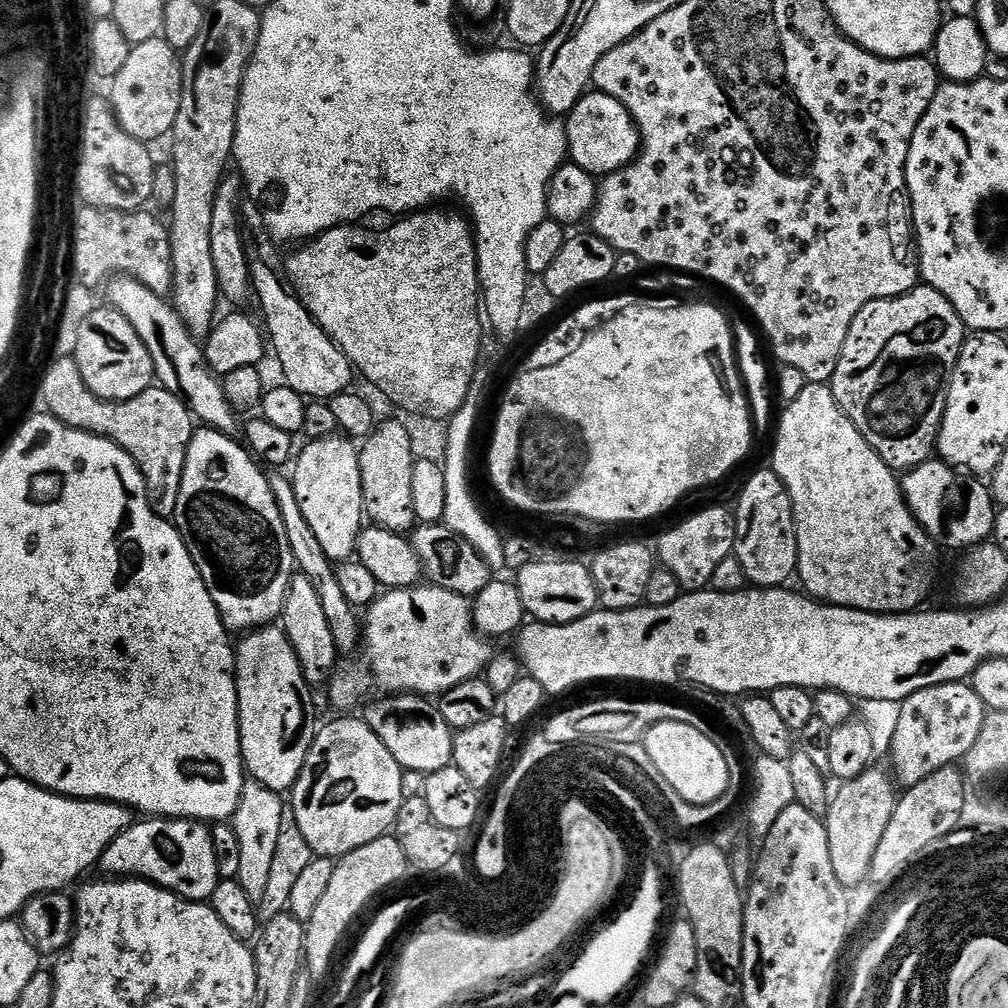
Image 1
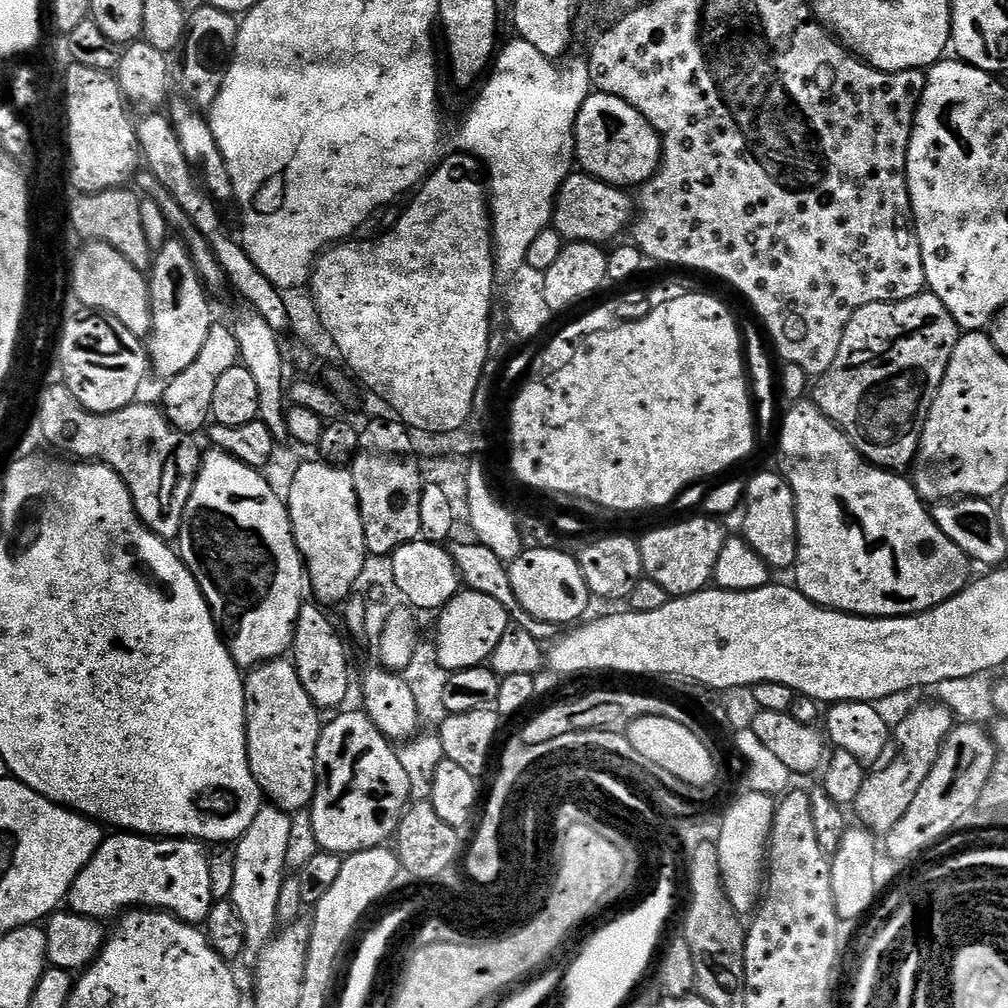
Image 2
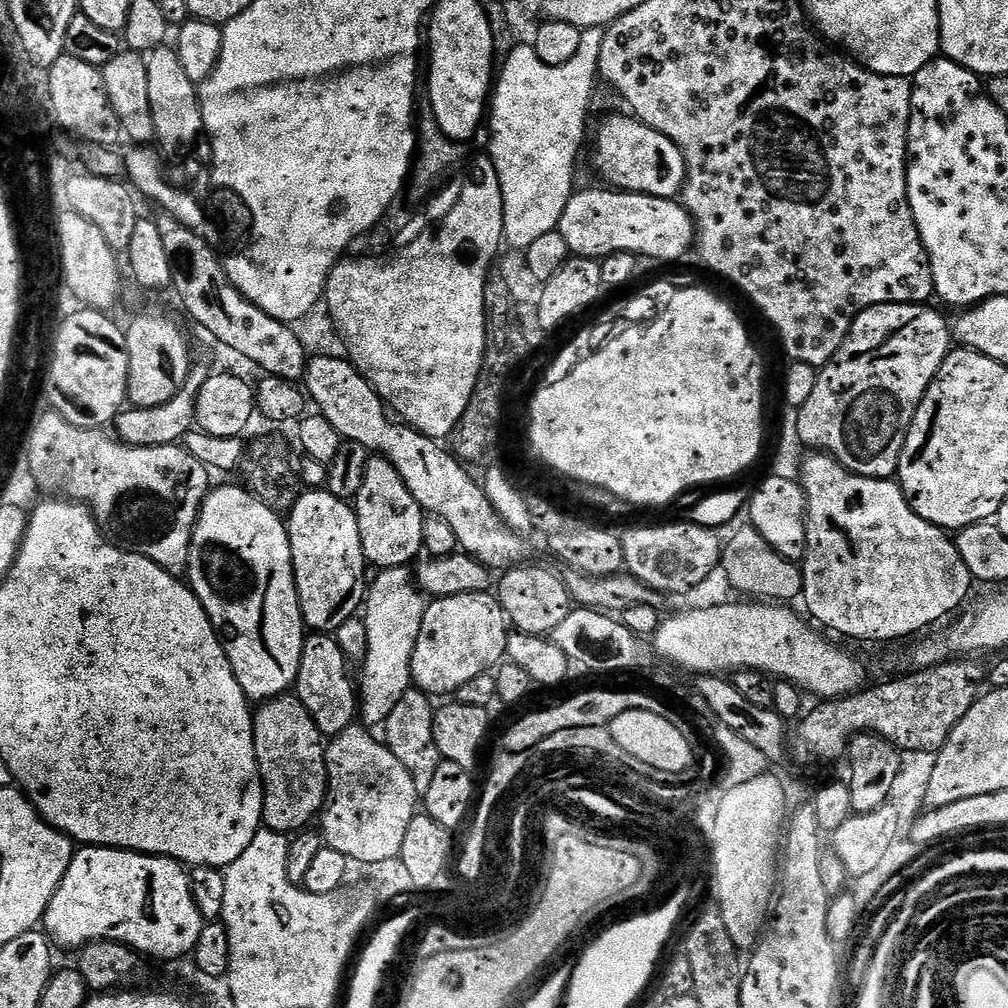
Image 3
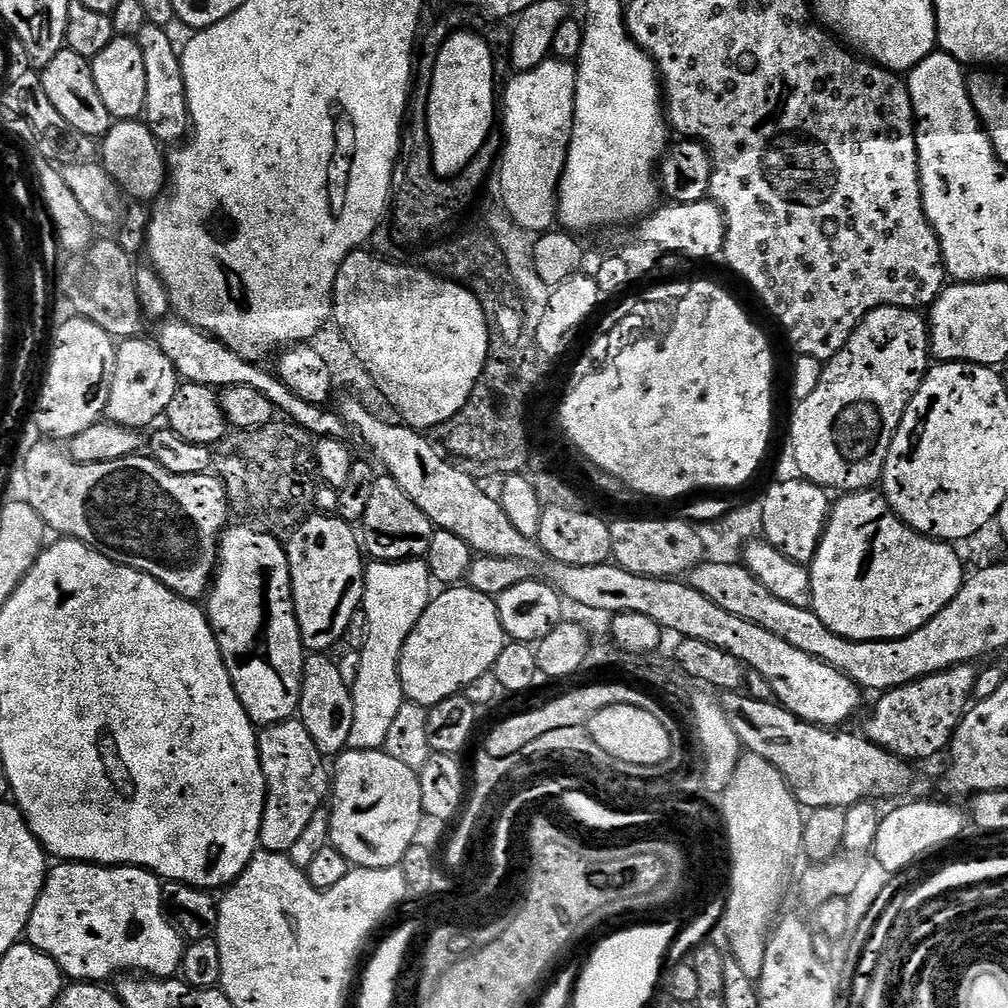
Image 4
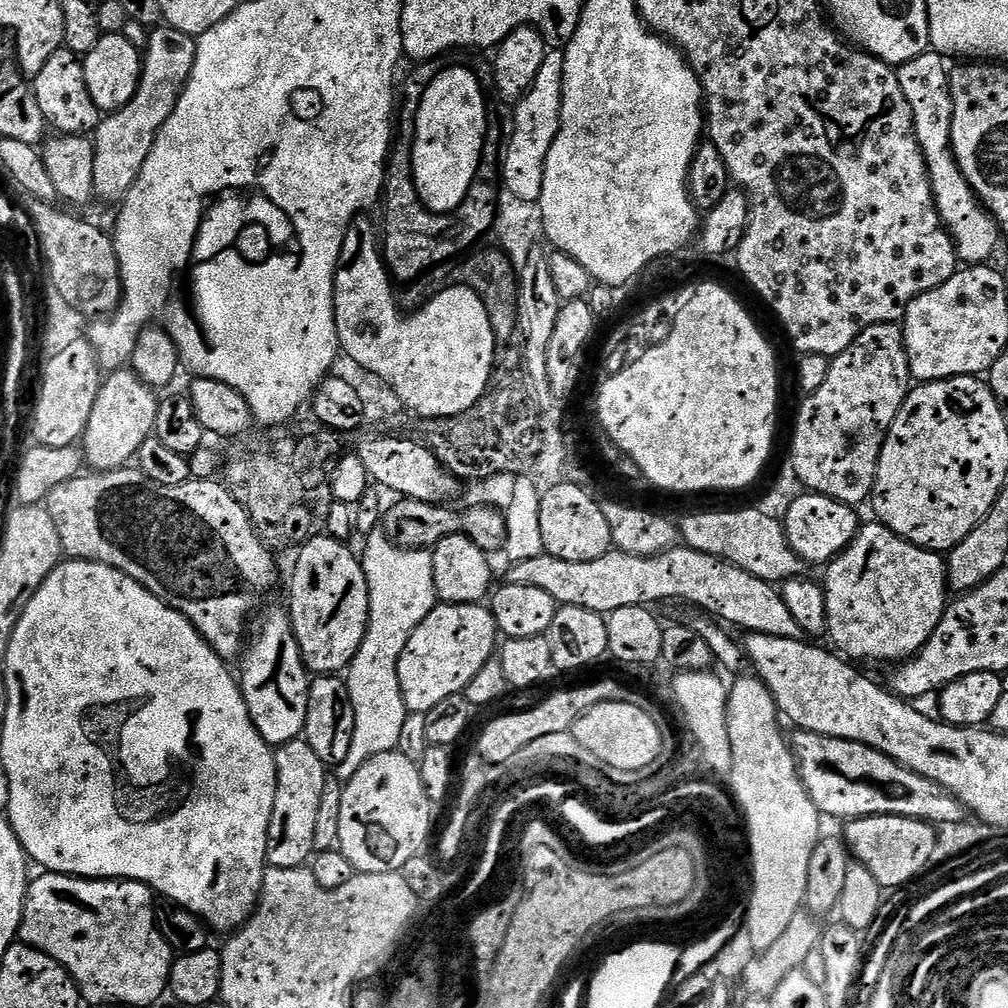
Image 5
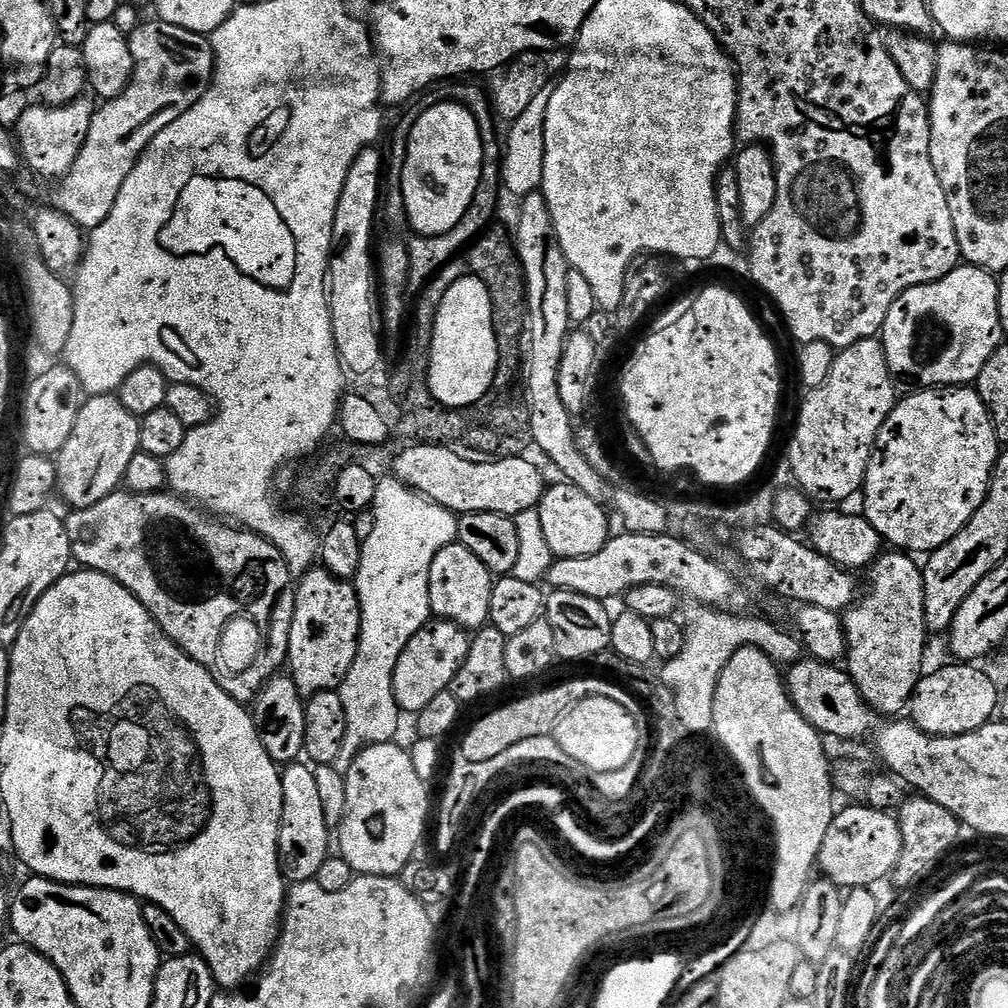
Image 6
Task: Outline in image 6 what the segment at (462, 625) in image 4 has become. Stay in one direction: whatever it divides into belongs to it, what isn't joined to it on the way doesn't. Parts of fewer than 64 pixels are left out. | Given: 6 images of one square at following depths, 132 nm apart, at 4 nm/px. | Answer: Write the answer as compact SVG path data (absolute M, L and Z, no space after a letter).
M429 619L422 630L418 630L418 634L414 634L410 642L406 642L406 650L402 650L398 666L394 666L394 698L401 713L418 713L437 694L449 691L454 682L454 674L458 674L462 662L466 662L470 644L469 633L454 622Z

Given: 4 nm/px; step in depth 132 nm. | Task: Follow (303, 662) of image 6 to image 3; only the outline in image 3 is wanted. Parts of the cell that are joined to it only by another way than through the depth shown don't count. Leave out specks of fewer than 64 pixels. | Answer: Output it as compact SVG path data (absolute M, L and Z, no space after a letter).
M304 490L297 498L296 505L287 513L286 523L304 623L313 633L335 634L344 622L361 611L366 600L366 561L362 550L362 538L358 534L356 509L349 501L340 500L327 490Z

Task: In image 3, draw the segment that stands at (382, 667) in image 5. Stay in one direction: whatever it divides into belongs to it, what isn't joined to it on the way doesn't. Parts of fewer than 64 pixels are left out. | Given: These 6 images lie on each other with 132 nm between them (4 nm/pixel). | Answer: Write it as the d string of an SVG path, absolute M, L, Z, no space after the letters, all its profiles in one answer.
M407 567L377 571L376 581L373 584L371 581L366 592L362 619L368 631L368 653L362 663L364 678L358 684L358 712L368 724L383 725L398 700L414 684L412 659L418 630L422 630L426 596L420 591L415 575L408 571Z

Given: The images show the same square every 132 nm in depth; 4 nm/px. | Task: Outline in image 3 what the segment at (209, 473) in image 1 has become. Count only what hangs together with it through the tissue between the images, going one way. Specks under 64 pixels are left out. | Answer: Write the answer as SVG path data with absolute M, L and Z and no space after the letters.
M232 484L225 488L213 487L204 497L194 526L192 545L188 547L186 580L220 638L220 645L234 670L234 678L238 678L238 686L242 686L249 701L263 702L285 695L295 685L306 625L296 589L288 525L281 513L262 503L247 487L239 487Z

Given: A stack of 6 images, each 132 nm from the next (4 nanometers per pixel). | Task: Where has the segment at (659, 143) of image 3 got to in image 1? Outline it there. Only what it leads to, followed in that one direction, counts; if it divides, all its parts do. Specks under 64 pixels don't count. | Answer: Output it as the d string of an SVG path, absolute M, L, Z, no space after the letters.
M589 91L567 113L568 155L571 163L586 170L593 178L603 178L620 168L626 168L640 152L640 131L632 120L632 115L605 92Z

